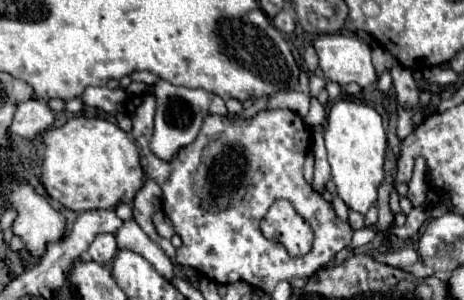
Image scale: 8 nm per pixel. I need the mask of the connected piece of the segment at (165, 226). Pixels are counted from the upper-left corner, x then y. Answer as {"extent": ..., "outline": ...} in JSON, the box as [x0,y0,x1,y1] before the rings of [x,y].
{"extent":[152,212,174,240],"outline":[[[156,212],[154,218],[152,218],[152,222],[154,222],[154,226],[156,226],[156,232],[158,232],[162,238],[168,238],[168,240],[172,238],[174,228],[172,228],[172,222],[166,218],[166,214]]]}

